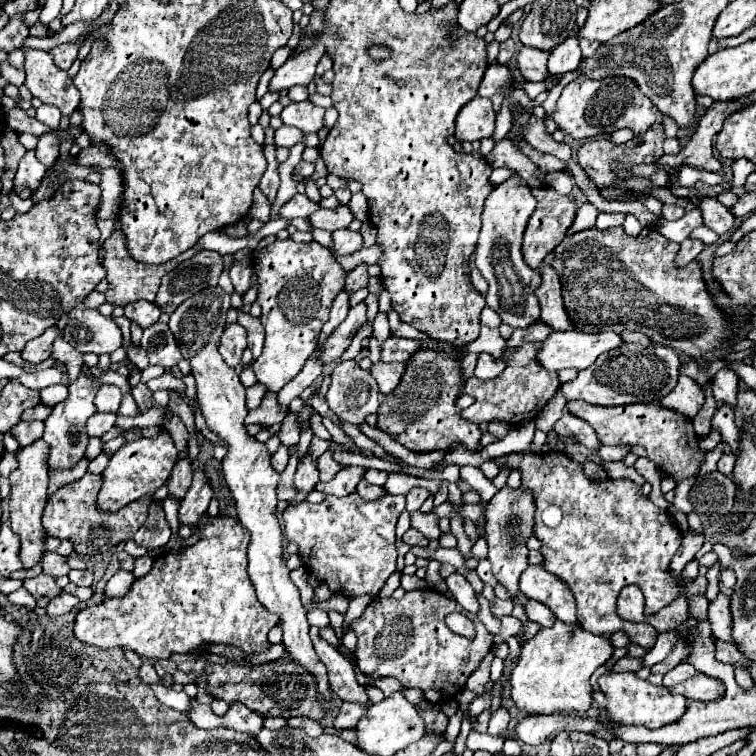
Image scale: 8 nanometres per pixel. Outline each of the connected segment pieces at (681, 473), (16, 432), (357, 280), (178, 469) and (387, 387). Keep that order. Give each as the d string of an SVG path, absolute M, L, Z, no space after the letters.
M582 400L568 402L568 410L590 422L602 444L640 444L646 448L648 458L658 466L662 476L670 476L676 482L692 478L700 472L706 452L698 446L698 436L694 432L692 420L676 410L668 410L660 400L650 404L626 404L626 406L594 406Z
M30 420L30 422L18 422L16 426L10 428L10 436L14 440L18 440L20 446L28 446L32 444L36 438L42 436L44 430L44 422L40 420Z
M360 264L352 272L348 272L348 276L346 276L346 290L352 294L352 292L356 292L360 288L366 288L368 280L370 280L368 264Z
M180 456L170 474L170 496L182 500L186 490L190 488L190 482L192 482L192 460L190 456Z
M380 362L380 364L374 364L374 366L370 368L370 374L376 378L382 394L390 394L390 392L400 384L404 372L406 372L406 366L396 364L396 362L394 362L394 364L384 364L384 362Z

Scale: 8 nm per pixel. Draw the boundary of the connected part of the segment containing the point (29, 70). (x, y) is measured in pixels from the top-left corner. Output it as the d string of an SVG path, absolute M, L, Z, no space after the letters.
M26 50L26 62L24 62L24 72L26 72L26 86L32 92L34 98L40 98L44 104L54 104L60 108L62 114L72 114L74 108L80 104L80 94L68 76L66 70L60 70L54 60L50 58L48 52L44 50Z

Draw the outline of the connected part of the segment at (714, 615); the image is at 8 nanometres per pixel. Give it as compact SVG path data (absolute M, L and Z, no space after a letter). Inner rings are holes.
M718 594L718 598L714 602L710 602L708 620L712 626L714 638L734 644L734 636L732 636L734 622L732 622L732 612L730 612L730 600L724 594Z

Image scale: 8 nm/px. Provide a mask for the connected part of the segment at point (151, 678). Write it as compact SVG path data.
M144 662L144 664L142 664L142 666L140 667L139 672L140 679L148 684L158 683L160 680L154 667L149 662Z

